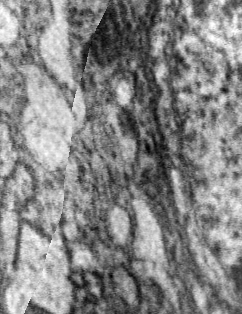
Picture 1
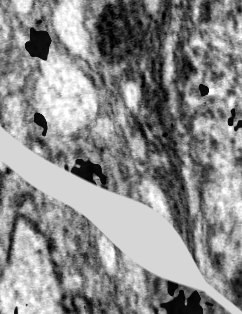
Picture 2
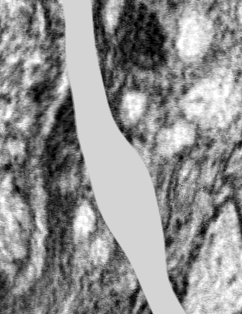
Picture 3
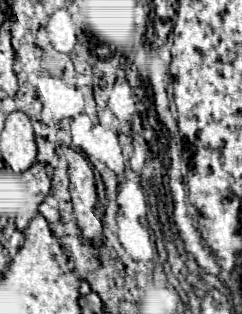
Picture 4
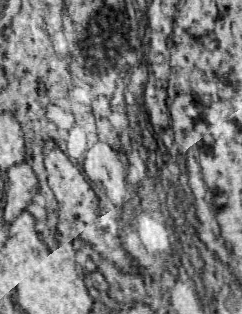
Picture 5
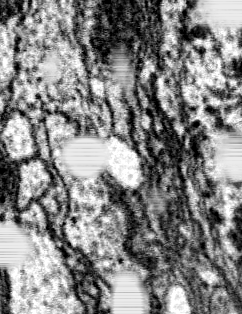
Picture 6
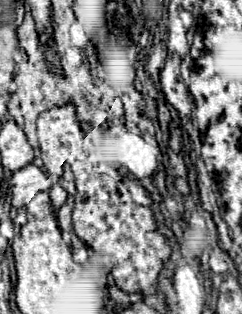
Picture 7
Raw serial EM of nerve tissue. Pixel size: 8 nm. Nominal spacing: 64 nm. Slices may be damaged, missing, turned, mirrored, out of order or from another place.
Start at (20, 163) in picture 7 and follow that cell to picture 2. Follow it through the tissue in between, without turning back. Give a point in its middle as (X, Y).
(13, 118)

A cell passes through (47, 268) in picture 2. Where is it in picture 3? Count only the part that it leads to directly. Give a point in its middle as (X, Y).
(221, 278)

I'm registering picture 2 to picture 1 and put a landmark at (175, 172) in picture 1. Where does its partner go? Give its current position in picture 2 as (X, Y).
(185, 170)

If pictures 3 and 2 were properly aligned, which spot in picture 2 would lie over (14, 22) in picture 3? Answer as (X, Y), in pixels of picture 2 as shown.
(223, 8)

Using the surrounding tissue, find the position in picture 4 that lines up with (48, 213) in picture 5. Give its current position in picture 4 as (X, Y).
(63, 214)

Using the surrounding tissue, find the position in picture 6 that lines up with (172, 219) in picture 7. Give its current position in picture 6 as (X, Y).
(166, 226)

